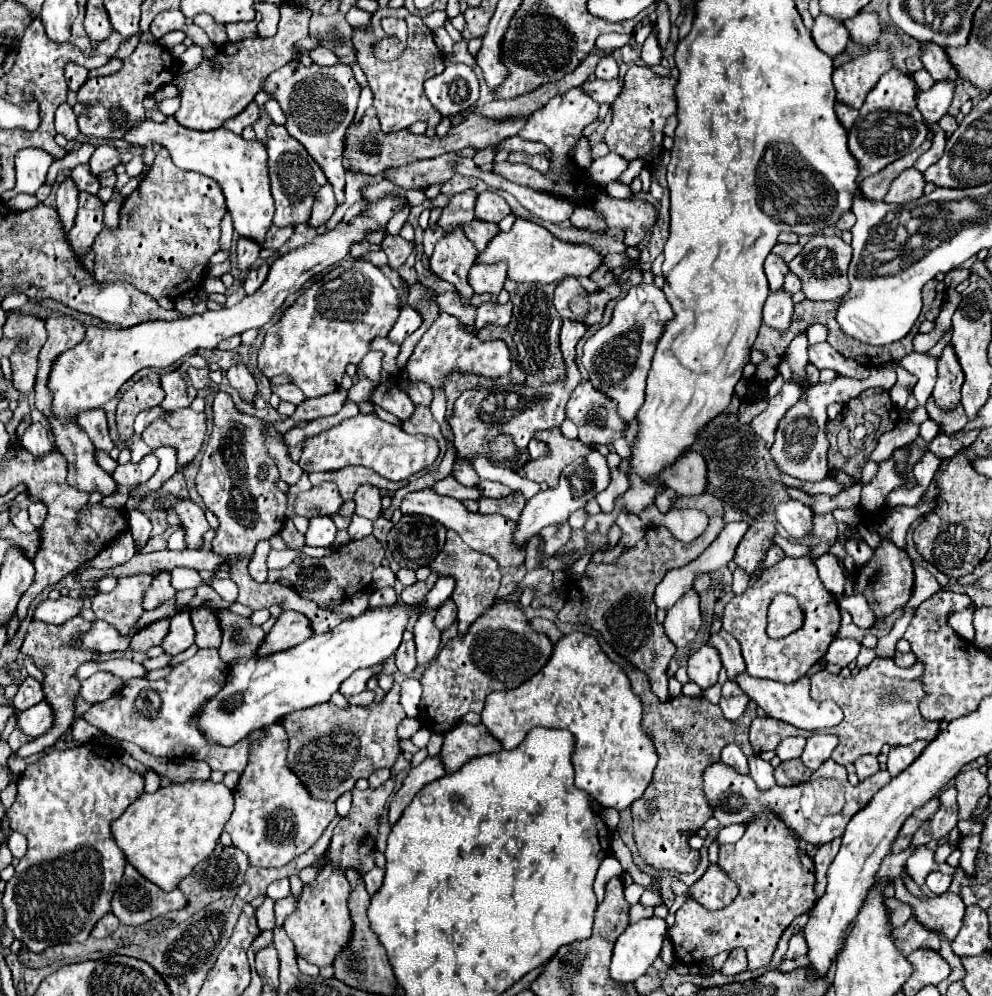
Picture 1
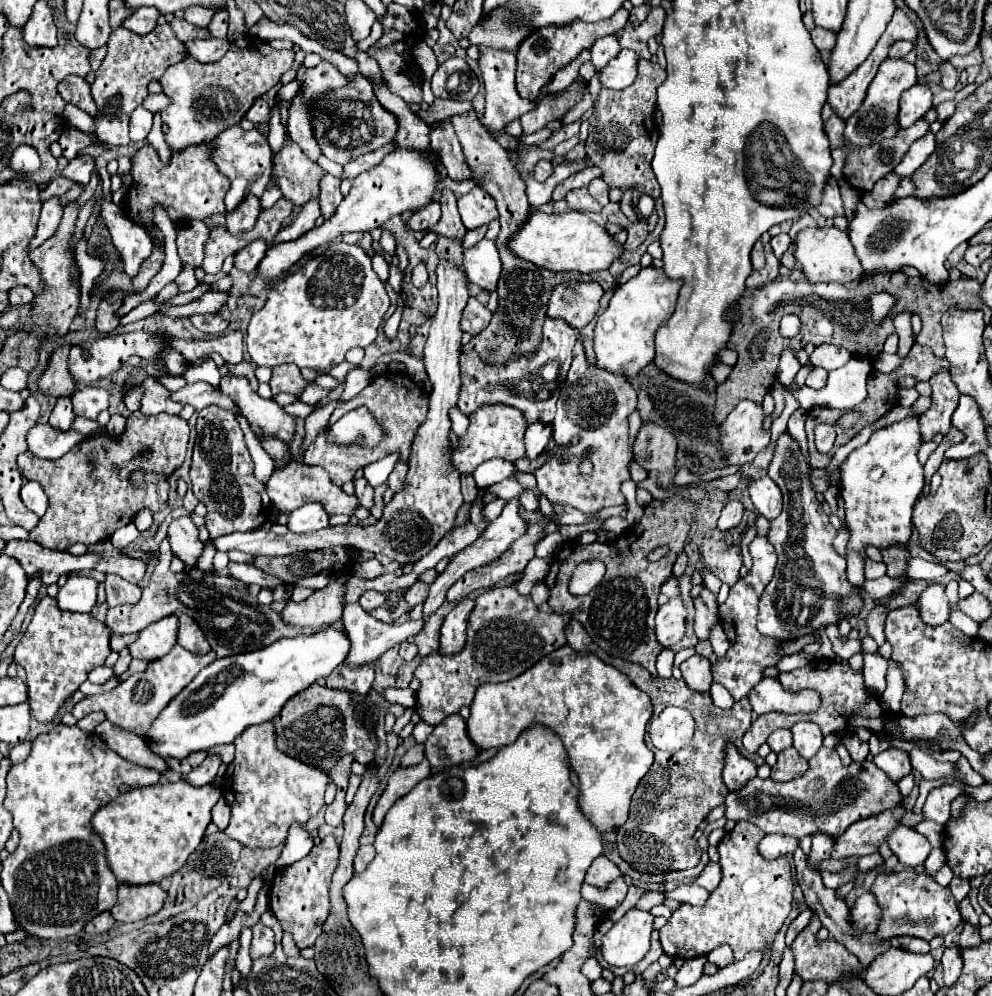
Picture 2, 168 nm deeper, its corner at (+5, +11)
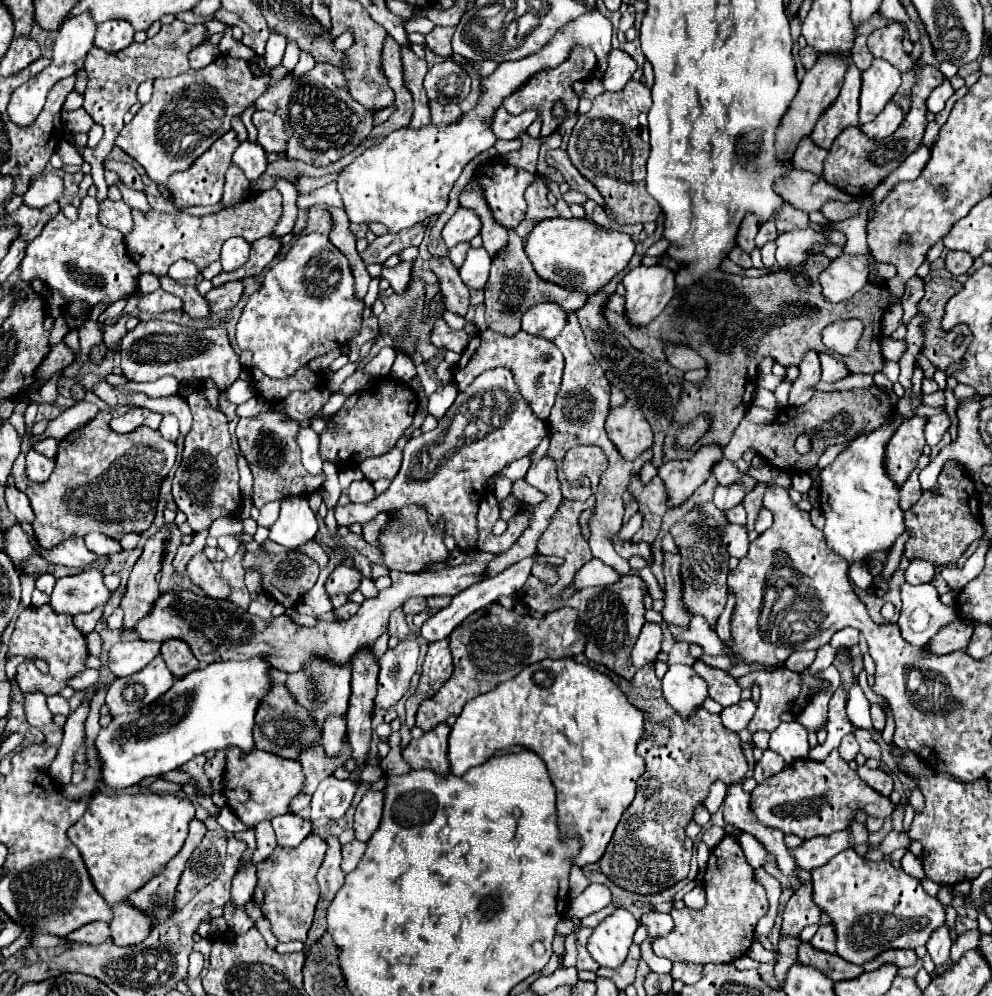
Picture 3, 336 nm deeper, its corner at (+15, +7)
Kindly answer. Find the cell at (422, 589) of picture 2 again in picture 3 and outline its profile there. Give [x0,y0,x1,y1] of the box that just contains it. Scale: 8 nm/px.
[402,597,426,613]

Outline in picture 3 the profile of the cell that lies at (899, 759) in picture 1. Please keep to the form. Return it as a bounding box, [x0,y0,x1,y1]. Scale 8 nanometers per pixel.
[856,765,894,795]

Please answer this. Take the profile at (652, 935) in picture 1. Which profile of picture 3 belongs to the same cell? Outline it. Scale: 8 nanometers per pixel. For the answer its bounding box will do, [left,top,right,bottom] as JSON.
[588,909,640,967]

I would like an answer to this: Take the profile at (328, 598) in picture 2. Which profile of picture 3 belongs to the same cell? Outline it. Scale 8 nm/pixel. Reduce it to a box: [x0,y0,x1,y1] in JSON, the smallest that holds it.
[326,565,362,597]

